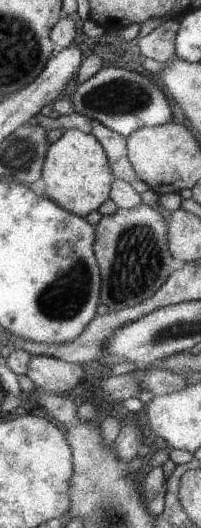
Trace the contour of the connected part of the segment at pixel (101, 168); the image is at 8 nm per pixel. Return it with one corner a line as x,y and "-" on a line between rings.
78,129
66,130
58,140
53,139
45,154
41,178
53,203
82,218
109,199
109,189
114,181
102,147
90,133

